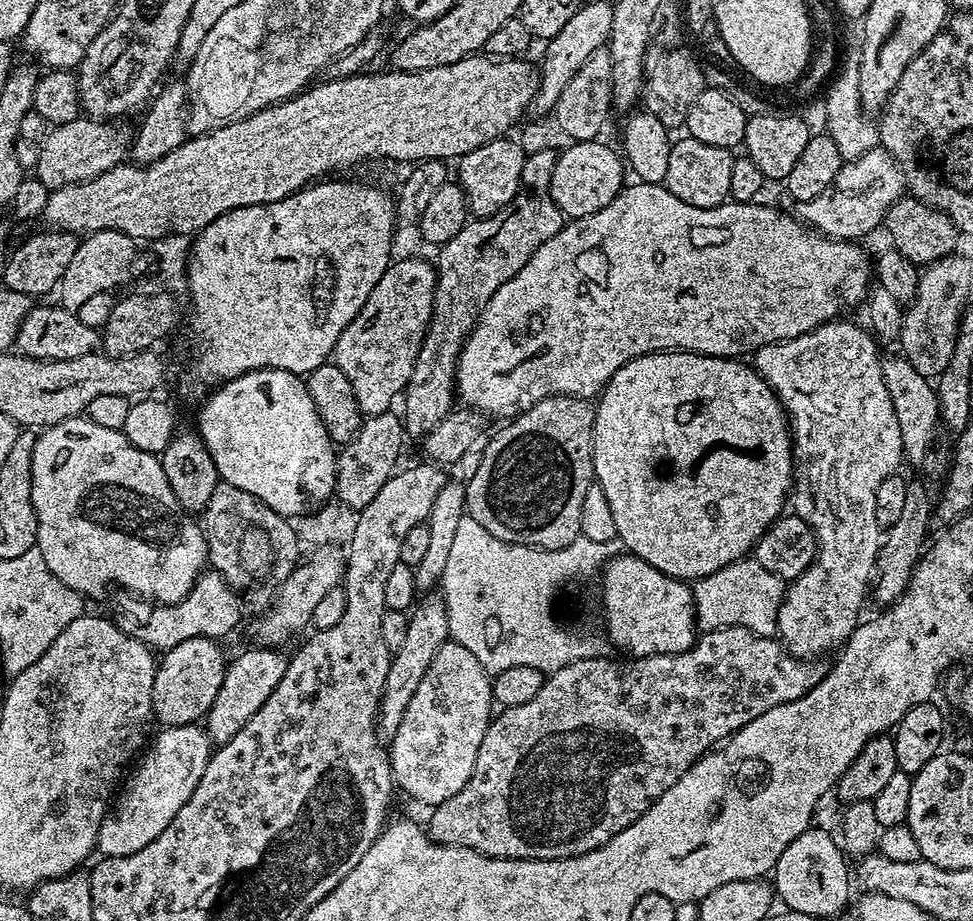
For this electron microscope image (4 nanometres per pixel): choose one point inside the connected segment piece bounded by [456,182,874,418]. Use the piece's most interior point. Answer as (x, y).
(649, 273)

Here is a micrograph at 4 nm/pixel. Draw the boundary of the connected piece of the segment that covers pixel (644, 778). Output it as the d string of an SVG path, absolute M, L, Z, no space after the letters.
M714 628L705 631L691 648L673 656L638 656L635 658L620 658L624 660L607 660L604 656L593 654L586 660L562 666L557 672L551 673L545 679L542 690L531 702L522 706L505 708L493 715L486 734L482 738L482 746L478 746L478 759L474 761L474 774L470 774L470 782L454 794L446 802L435 805L431 809L432 817L426 823L426 831L432 839L440 844L457 844L487 856L497 856L503 860L565 860L571 856L581 856L614 838L626 826L630 826L686 770L690 770L721 742L733 736L742 726L754 722L754 718L762 718L766 710L774 710L774 706L782 706L786 702L794 702L810 691L818 682L822 682L828 673L829 665L823 664L820 658L801 658L793 656L779 639L772 636L760 636L748 628Z

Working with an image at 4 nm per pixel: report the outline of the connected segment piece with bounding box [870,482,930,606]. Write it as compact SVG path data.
M915 482L909 483L902 515L898 517L898 522L894 522L894 526L888 528L883 533L880 552L876 555L876 571L874 573L874 579L870 584L870 596L871 599L876 599L880 603L880 606L892 604L908 588L908 583L912 580L912 574L916 571L916 565L920 563L922 553L926 548L924 539L928 536L928 516L930 520L930 500L928 504L927 490L922 485L915 484Z

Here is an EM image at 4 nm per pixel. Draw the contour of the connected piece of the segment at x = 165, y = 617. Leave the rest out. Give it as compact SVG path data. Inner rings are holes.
M206 570L196 580L186 598L176 604L159 605L150 618L150 644L153 649L165 652L194 637L220 640L238 624L240 614L239 593L227 584L215 570Z

